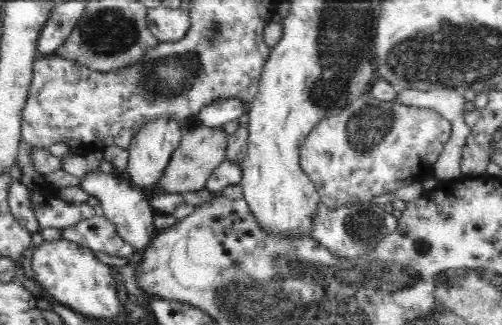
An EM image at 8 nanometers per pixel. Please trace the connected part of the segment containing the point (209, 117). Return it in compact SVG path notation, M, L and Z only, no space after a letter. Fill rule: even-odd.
M222 99L208 104L197 113L198 125L208 128L222 128L222 125L237 121L244 115L247 106L240 99Z

